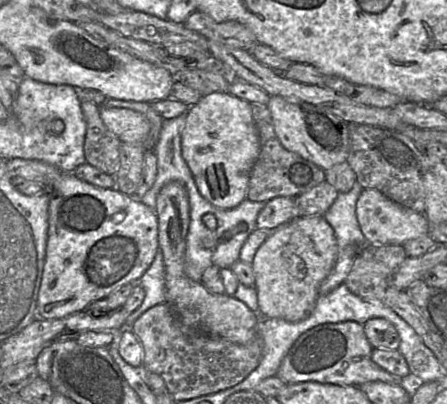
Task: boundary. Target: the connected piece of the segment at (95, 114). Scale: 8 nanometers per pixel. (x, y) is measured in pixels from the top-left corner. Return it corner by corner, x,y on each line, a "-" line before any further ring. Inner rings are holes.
83,101
81,108
87,126
84,142
86,162
115,177
120,162
119,149
122,142
103,124
100,106
91,101

